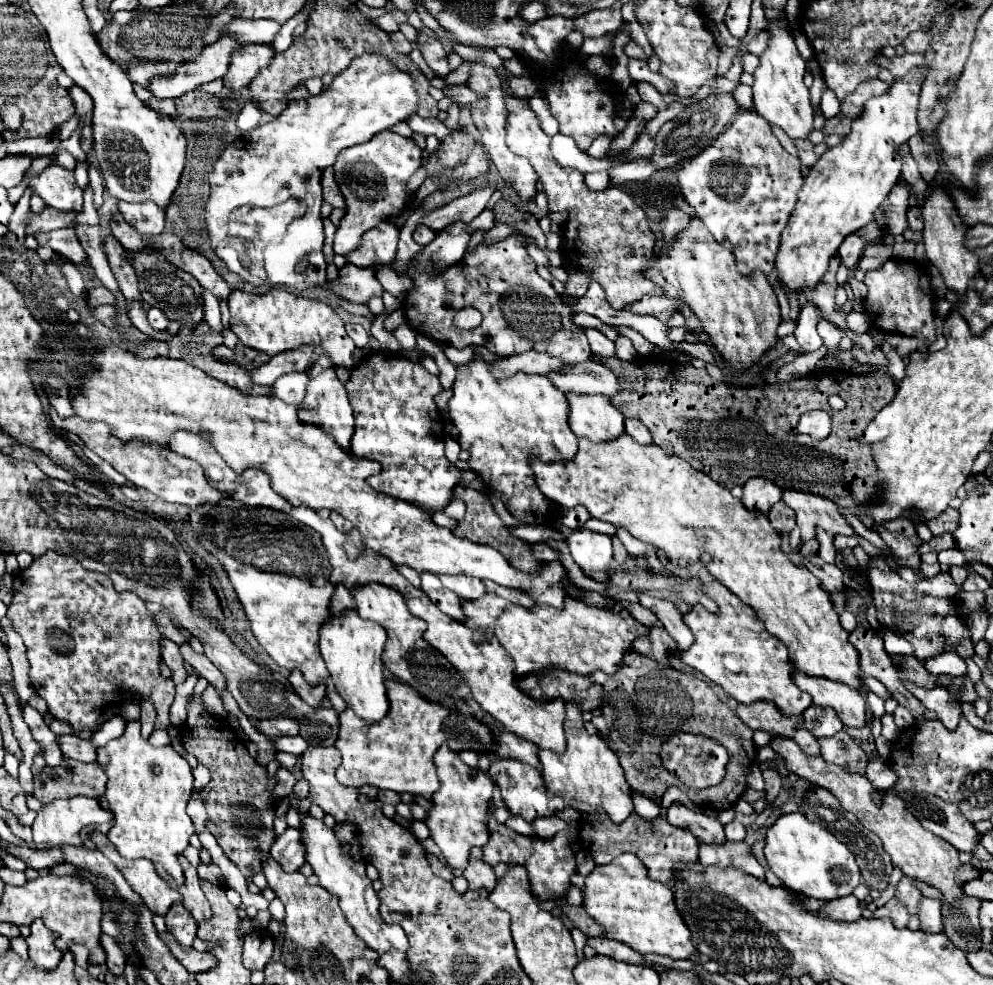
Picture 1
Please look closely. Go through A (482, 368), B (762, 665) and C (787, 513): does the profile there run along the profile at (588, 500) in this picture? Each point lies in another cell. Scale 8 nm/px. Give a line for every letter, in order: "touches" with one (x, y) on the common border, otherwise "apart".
A: touches (549, 462)
B: touches (756, 614)
C: touches (772, 526)

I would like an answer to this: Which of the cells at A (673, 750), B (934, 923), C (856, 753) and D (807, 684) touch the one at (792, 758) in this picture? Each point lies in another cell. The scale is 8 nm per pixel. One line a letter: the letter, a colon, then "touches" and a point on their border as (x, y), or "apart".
A: apart
B: touches (942, 916)
C: touches (840, 767)
D: apart

